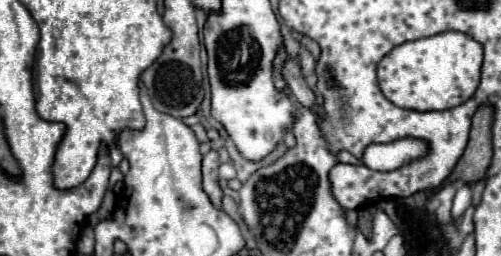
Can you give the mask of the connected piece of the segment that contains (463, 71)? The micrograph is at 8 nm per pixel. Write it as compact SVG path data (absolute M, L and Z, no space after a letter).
M444 31L394 47L378 65L384 97L398 107L414 111L442 111L468 101L480 83L484 47L460 31Z

